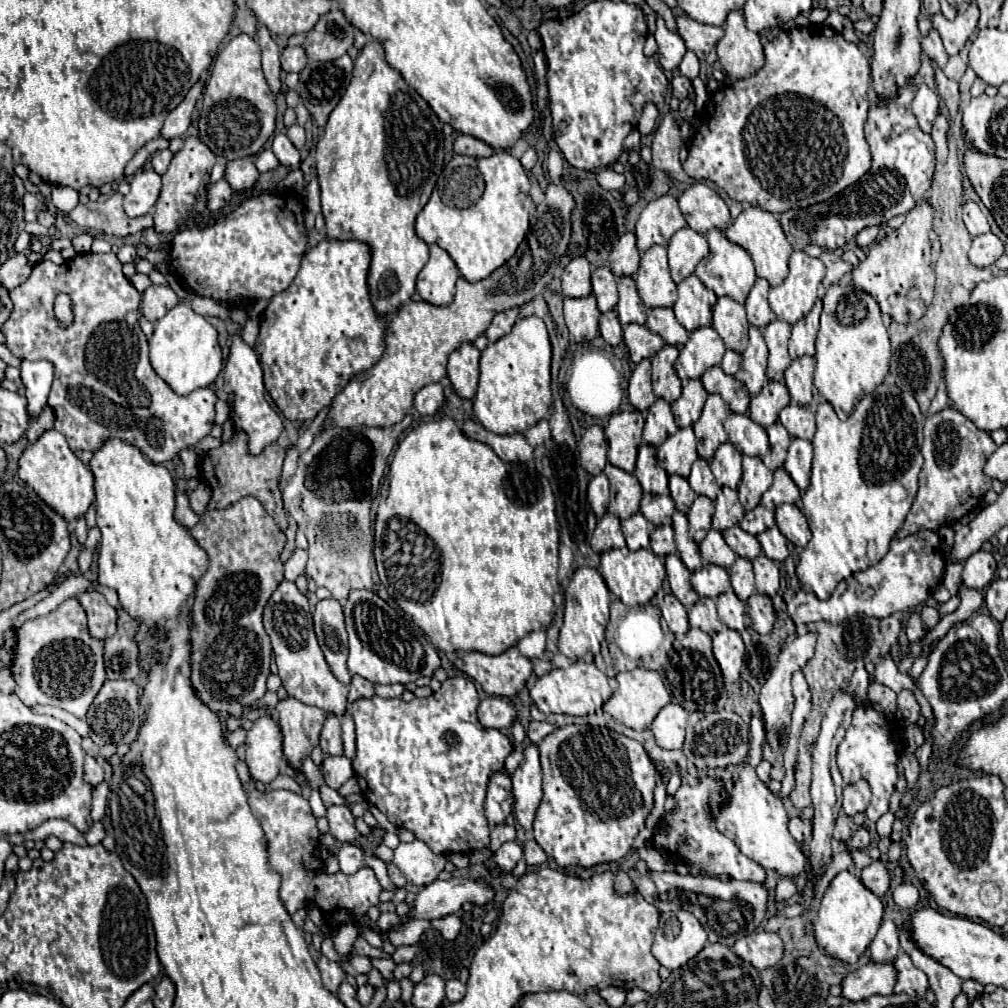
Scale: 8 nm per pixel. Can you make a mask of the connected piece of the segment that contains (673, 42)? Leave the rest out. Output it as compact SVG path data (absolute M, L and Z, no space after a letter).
M659 19L655 39L659 45L659 63L663 70L672 71L675 67L679 67L679 63L687 51L683 37L677 31L669 31L665 27L665 21Z

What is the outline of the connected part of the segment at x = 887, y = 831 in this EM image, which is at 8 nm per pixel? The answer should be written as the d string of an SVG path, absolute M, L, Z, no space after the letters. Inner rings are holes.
M891 811L877 821L877 833L879 833L881 839L889 839L891 837L891 831L893 831L891 825L893 825L893 821L895 821L895 815Z

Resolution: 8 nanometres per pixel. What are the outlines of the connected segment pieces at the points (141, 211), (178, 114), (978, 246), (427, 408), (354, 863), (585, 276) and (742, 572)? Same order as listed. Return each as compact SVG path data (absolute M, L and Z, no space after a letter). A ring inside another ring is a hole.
M153 169L141 171L131 179L131 191L125 195L123 209L127 217L141 217L151 213L161 191L161 177Z
M199 79L199 81L189 89L189 93L187 93L185 99L183 99L183 103L179 103L179 107L175 107L175 109L167 115L165 125L163 125L163 131L161 131L161 137L165 137L165 139L175 139L175 137L185 135L185 131L187 131L189 125L191 125L191 115L193 115L195 103L197 103L197 99L199 99L201 93L203 93L203 85L205 85L205 79Z
M985 233L985 235L979 235L973 239L971 251L969 251L969 259L973 265L989 267L1001 255L1003 255L1003 243L993 233Z
M439 383L425 385L417 395L415 395L415 409L421 415L431 415L439 409L443 403L443 387Z
M343 843L341 849L337 851L337 861L339 861L339 869L343 873L355 873L365 865L365 857L359 845L351 845L351 843Z
M575 257L565 267L561 281L563 281L563 295L565 297L585 297L591 293L591 269L585 257Z
M737 557L733 567L729 569L733 591L741 601L747 601L755 593L755 577L753 577L753 565L745 557Z

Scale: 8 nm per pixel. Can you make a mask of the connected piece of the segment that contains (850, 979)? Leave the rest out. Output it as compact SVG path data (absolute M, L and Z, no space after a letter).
M867 963L843 979L843 997L857 1003L871 995L891 995L897 983L897 969L889 963Z

